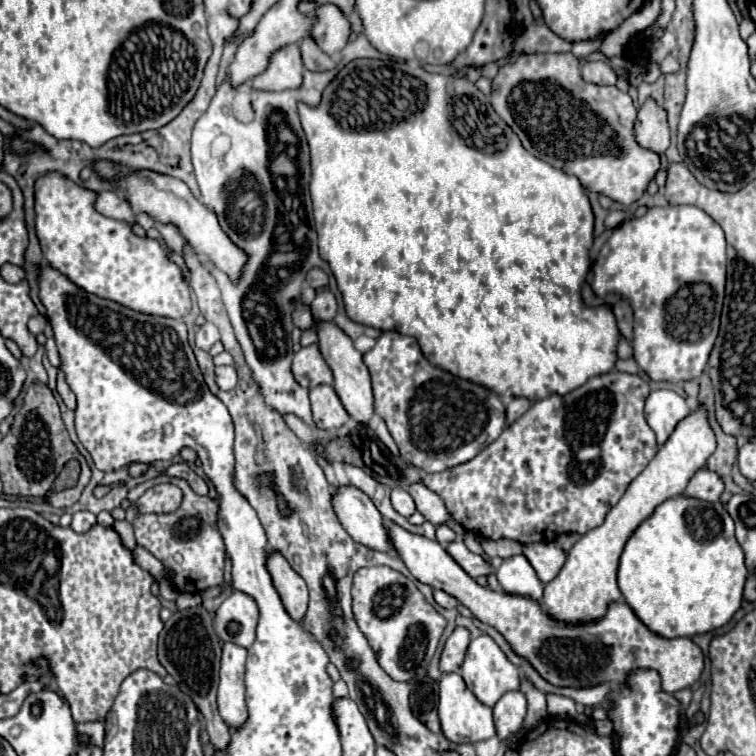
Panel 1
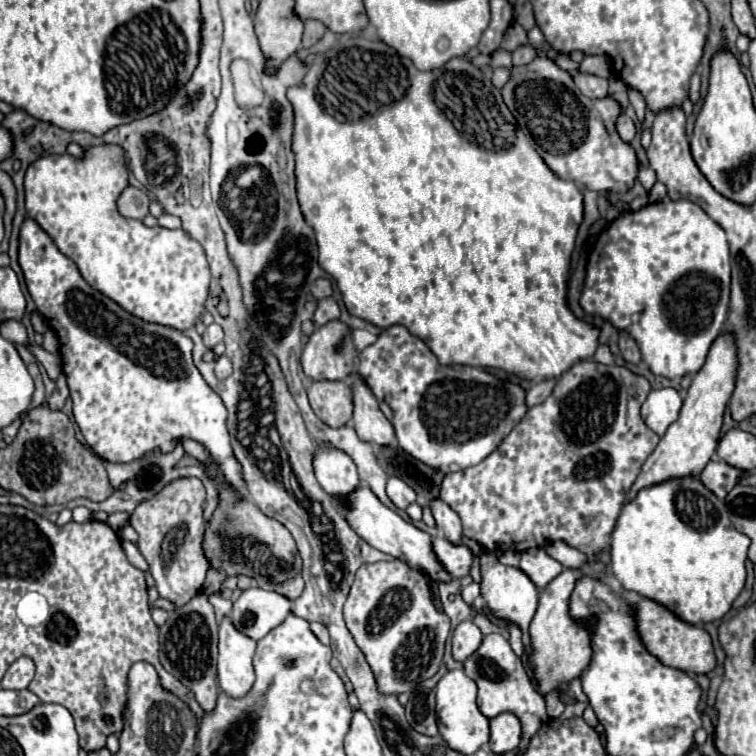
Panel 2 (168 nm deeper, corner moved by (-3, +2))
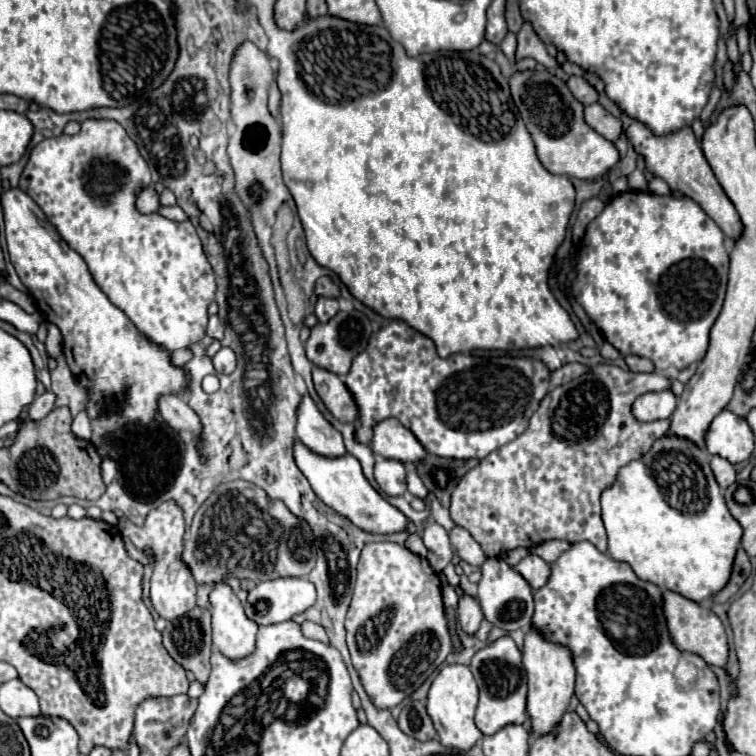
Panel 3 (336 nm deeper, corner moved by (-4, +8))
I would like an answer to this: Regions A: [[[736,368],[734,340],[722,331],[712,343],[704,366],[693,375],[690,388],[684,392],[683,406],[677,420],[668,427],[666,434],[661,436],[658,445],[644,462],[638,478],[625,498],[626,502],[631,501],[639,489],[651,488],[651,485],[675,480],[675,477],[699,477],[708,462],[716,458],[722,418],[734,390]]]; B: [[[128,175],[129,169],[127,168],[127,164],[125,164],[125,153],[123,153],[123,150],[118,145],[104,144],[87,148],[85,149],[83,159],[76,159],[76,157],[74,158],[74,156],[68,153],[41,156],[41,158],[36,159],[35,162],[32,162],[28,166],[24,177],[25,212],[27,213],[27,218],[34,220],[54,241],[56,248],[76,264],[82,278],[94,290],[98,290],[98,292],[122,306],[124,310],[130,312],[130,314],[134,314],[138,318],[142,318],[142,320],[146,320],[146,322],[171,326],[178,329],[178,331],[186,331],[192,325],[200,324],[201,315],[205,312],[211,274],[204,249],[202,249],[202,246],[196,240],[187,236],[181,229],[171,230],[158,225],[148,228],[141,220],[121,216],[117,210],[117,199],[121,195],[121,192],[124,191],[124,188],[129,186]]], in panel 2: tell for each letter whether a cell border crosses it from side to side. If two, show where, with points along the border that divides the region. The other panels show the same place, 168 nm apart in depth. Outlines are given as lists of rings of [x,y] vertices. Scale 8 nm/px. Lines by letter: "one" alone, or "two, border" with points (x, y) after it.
A: one
B: one

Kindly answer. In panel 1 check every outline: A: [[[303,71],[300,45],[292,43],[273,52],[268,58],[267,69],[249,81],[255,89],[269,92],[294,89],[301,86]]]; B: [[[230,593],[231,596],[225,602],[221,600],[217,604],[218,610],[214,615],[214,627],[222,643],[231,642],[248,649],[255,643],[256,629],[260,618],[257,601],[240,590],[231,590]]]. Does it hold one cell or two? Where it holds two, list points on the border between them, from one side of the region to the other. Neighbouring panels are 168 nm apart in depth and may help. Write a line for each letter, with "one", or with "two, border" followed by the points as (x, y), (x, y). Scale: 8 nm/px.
A: one
B: one

